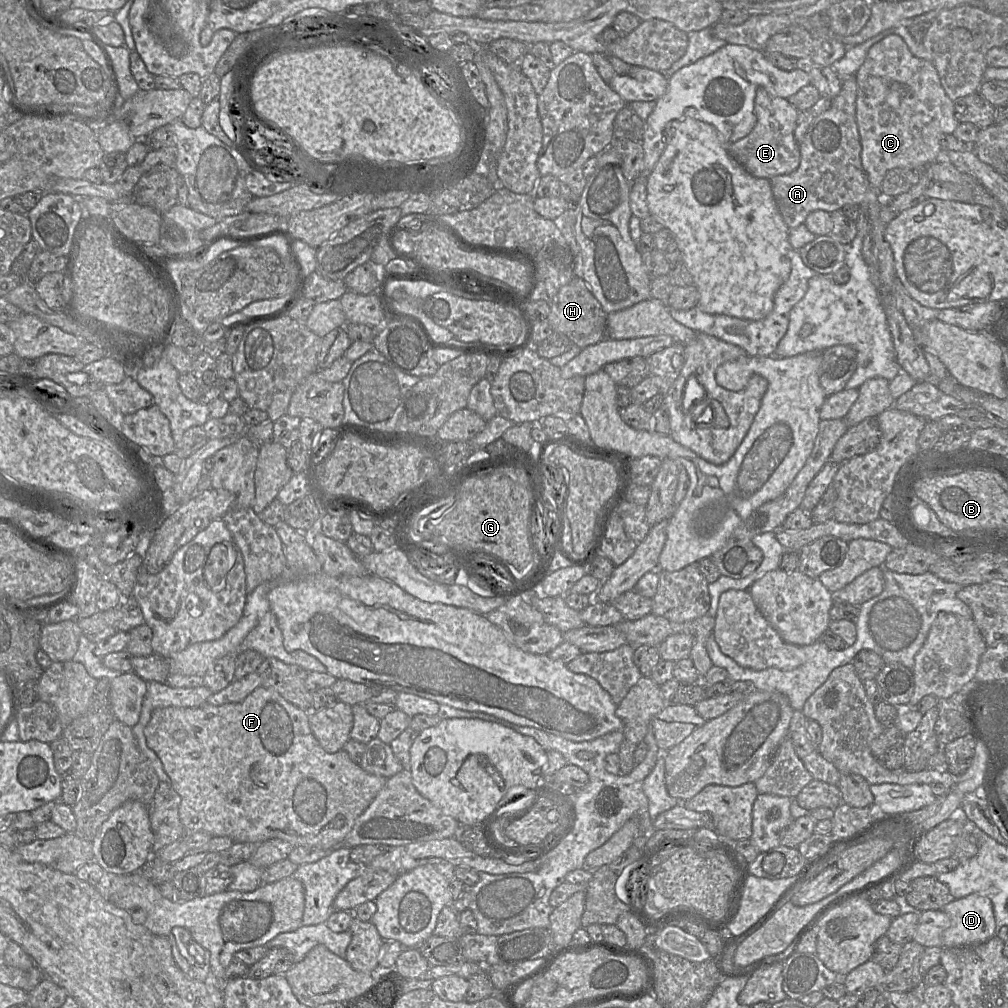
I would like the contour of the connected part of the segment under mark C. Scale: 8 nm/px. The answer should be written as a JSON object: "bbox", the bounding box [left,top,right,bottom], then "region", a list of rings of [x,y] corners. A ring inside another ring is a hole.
{"bbox":[855,35,959,192],"region":[[[890,35],[870,48],[855,77],[861,161],[876,191],[881,192],[882,181],[890,169],[922,170],[944,159],[940,137],[953,134],[959,121],[955,117],[954,101],[945,93],[931,61],[915,57],[900,36]]]}

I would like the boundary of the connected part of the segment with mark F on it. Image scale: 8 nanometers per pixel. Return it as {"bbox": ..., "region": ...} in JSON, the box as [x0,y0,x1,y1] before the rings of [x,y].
{"bbox":[144,685,387,851],"region":[[[263,685],[256,688],[241,702],[222,705],[205,702],[196,707],[169,706],[155,708],[149,722],[145,726],[144,734],[148,746],[160,759],[172,787],[180,795],[179,817],[185,832],[207,832],[213,837],[226,836],[235,843],[251,842],[261,844],[270,839],[281,839],[291,843],[294,847],[310,846],[332,851],[340,846],[352,830],[356,820],[383,789],[387,778],[366,772],[351,759],[344,749],[335,753],[325,751],[312,732],[310,712],[295,706],[277,691]]]}

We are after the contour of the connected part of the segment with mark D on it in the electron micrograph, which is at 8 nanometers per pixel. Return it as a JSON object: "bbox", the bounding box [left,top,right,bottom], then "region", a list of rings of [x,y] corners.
{"bbox":[942,894,996,948],"region":[[[978,894],[954,899],[942,909],[950,918],[951,925],[943,933],[943,948],[979,945],[996,934],[996,921],[992,901]]]}

